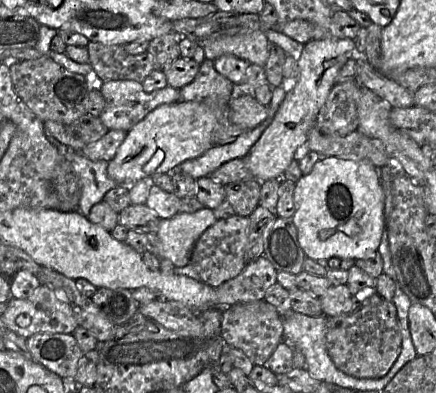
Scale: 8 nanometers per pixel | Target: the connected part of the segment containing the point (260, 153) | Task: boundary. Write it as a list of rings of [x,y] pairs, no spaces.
[[[313,39],[303,45],[297,59],[298,72],[295,86],[286,92],[271,123],[245,157],[245,162],[259,182],[281,180],[296,155],[306,146],[308,133],[315,126],[316,117],[345,62],[357,55],[353,39]]]

